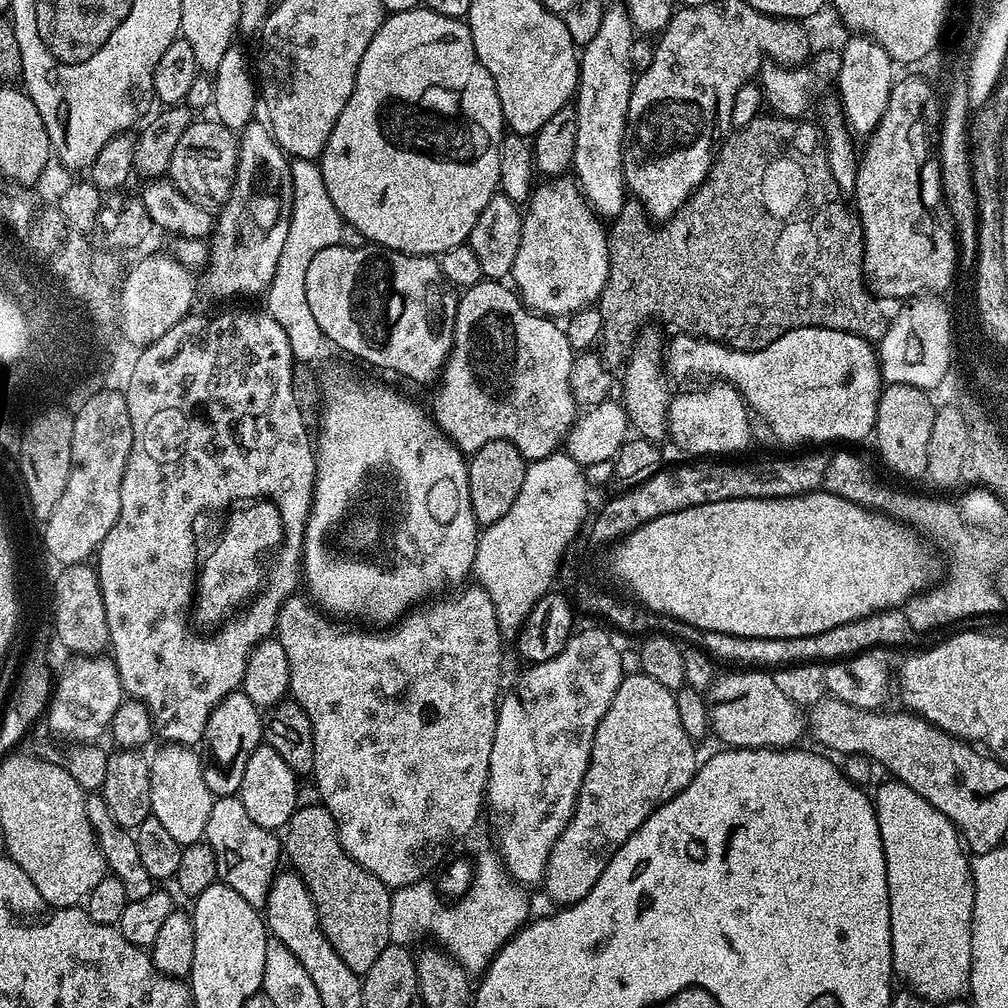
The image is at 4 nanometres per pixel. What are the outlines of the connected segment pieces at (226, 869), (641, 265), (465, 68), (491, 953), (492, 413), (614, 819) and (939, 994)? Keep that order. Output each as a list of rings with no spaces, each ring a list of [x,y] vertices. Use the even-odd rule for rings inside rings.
[[[235,795],[213,799],[210,818],[204,827],[204,840],[214,850],[219,883],[242,894],[250,906],[263,909],[268,903],[268,891],[278,871],[276,863],[282,860],[281,837],[271,828],[258,826],[258,822],[246,814],[246,806],[242,806],[239,795]]]
[[[760,114],[752,124],[733,131],[733,136],[725,144],[723,141],[719,145],[707,178],[700,183],[691,198],[669,220],[663,221],[659,226],[653,226],[639,203],[625,202],[622,210],[611,221],[612,228],[610,224],[608,232],[608,286],[606,295],[599,305],[599,308],[601,307],[600,320],[604,323],[602,359],[606,365],[613,366],[616,363],[619,365],[622,354],[631,351],[638,330],[643,329],[649,322],[656,322],[652,321],[656,319],[665,320],[668,324],[678,326],[677,329],[685,333],[714,340],[729,348],[754,351],[780,337],[787,337],[788,332],[798,327],[833,328],[836,331],[854,333],[856,320],[860,320],[856,312],[872,312],[872,309],[877,306],[874,303],[873,293],[866,287],[864,231],[860,228],[859,219],[849,205],[848,208],[844,205],[845,197],[840,188],[832,188],[834,180],[828,180],[828,172],[800,172],[800,168],[816,168],[816,166],[794,166],[792,158],[782,150],[782,132],[776,132],[774,128],[774,124],[777,124],[780,119],[781,117],[776,114],[767,116]]]
[[[417,6],[405,12],[393,12],[385,15],[380,29],[370,38],[370,46],[366,46],[366,54],[362,54],[362,62],[358,62],[358,74],[354,82],[354,90],[342,110],[338,114],[338,122],[326,142],[324,152],[319,156],[319,183],[323,184],[326,194],[330,194],[330,202],[340,211],[341,216],[365,236],[368,242],[381,248],[389,248],[391,252],[405,252],[411,256],[435,257],[441,252],[465,243],[474,230],[474,222],[478,222],[478,214],[486,210],[486,202],[497,195],[500,188],[499,152],[500,141],[506,133],[502,102],[498,98],[498,90],[494,86],[494,78],[486,66],[478,58],[472,41],[472,31],[463,19],[455,16],[443,16],[433,8]]]
[[[495,851],[484,852],[480,861],[474,864],[472,885],[466,890],[464,896],[455,902],[445,902],[435,887],[428,885],[427,879],[419,880],[417,884],[407,884],[392,892],[390,902],[390,940],[391,943],[401,946],[412,946],[419,936],[433,936],[449,956],[453,956],[464,967],[468,974],[480,974],[488,967],[488,963],[495,958],[497,950],[525,924],[529,923],[528,900],[524,897],[525,889],[512,879],[504,868],[503,860],[499,859]]]
[[[482,278],[459,293],[452,349],[439,373],[440,385],[432,396],[430,415],[461,452],[471,454],[486,446],[486,442],[505,440],[524,455],[525,461],[531,462],[551,456],[565,443],[578,415],[570,384],[574,350],[568,341],[569,333],[556,324],[559,323],[555,319],[525,308],[519,295],[498,280]],[[504,316],[512,316],[512,324]]]
[[[643,674],[625,675],[618,686],[602,722],[598,722],[598,730],[592,743],[592,757],[576,796],[576,808],[572,812],[570,822],[562,830],[560,837],[550,850],[550,858],[546,862],[546,870],[542,888],[548,891],[550,899],[556,906],[577,904],[598,882],[602,870],[610,862],[612,855],[646,822],[646,818],[656,808],[670,798],[674,798],[694,778],[698,767],[696,748],[691,736],[682,730],[682,718],[678,718],[676,692],[662,686],[662,682],[654,682],[654,678]]]
[[[885,780],[873,793],[872,801],[875,818],[878,820],[879,833],[882,839],[883,853],[886,854],[886,876],[888,893],[890,894],[890,930],[893,973],[907,983],[909,991],[917,999],[928,1002],[941,1002],[946,1004],[949,1000],[963,997],[969,991],[969,974],[972,972],[972,946],[973,946],[973,902],[976,888],[973,886],[972,867],[962,838],[956,825],[936,807],[930,805],[917,791],[897,780]]]

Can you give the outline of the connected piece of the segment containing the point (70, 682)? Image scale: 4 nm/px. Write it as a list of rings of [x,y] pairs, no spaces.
[[[107,655],[76,656],[54,680],[54,695],[46,712],[48,728],[64,742],[96,742],[105,735],[126,693],[120,684],[115,659]]]

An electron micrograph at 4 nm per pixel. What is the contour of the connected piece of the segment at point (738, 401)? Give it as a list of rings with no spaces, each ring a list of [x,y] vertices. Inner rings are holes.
[[[721,383],[709,392],[684,392],[668,401],[667,435],[692,458],[720,458],[723,452],[744,452],[752,444],[748,429],[750,408],[731,384]]]

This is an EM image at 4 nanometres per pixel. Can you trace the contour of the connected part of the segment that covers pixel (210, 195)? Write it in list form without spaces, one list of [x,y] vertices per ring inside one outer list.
[[[196,118],[174,146],[166,176],[183,196],[190,197],[194,203],[205,206],[216,203],[216,206],[223,206],[233,195],[239,161],[240,145],[237,133],[220,124],[216,118]]]

